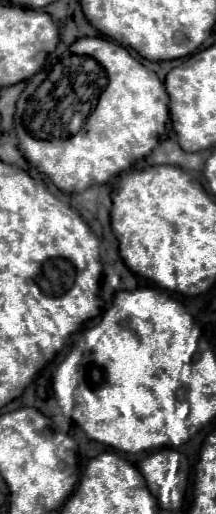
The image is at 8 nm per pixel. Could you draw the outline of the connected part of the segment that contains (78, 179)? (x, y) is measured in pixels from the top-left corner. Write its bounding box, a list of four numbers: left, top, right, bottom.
[18,37,168,192]

